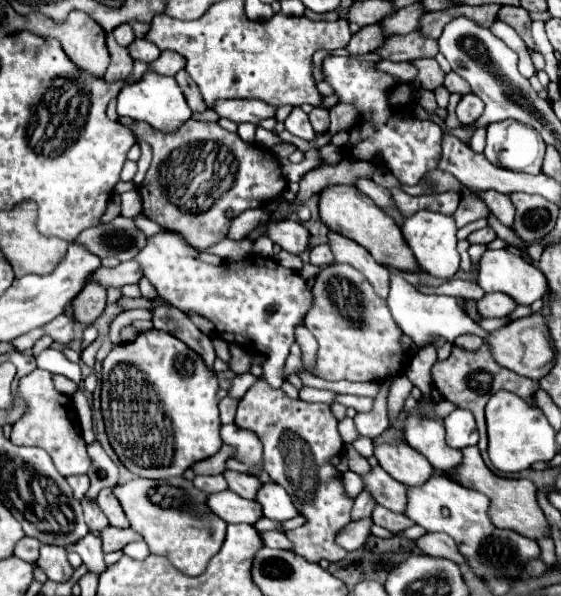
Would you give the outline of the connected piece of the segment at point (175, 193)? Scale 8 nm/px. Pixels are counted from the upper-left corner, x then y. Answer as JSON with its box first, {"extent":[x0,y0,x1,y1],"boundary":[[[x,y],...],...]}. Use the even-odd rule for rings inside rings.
{"extent":[130,120,286,250],"boundary":[[[188,120],[186,126],[174,134],[156,132],[152,126],[146,126],[146,122],[134,122],[130,130],[136,140],[144,140],[152,148],[152,166],[146,172],[142,186],[138,188],[138,194],[148,196],[146,200],[150,200],[150,208],[144,204],[144,216],[158,222],[164,230],[182,234],[192,246],[200,250],[206,250],[208,246],[226,238],[230,222],[244,210],[264,208],[286,188],[280,164],[268,148],[262,148],[254,142],[244,142],[236,132],[224,130],[218,122]]]}

